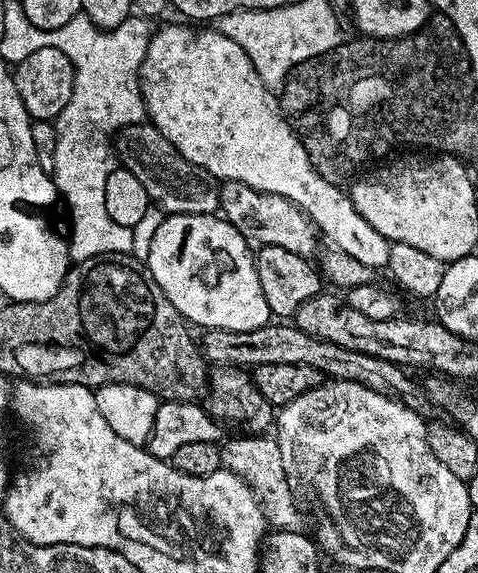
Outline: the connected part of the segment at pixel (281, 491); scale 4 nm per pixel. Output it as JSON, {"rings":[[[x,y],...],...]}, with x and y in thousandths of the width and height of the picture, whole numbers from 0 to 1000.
{"rings":[[[552,757],[508,761],[510,764],[485,764],[460,778],[460,803],[467,818],[490,824],[531,859],[531,866],[544,874],[544,885],[552,888],[554,906],[571,911],[577,925],[634,927],[636,904],[628,899],[628,883],[611,864],[613,843],[603,832],[594,815],[594,798],[584,770],[575,763],[561,764]]]}

